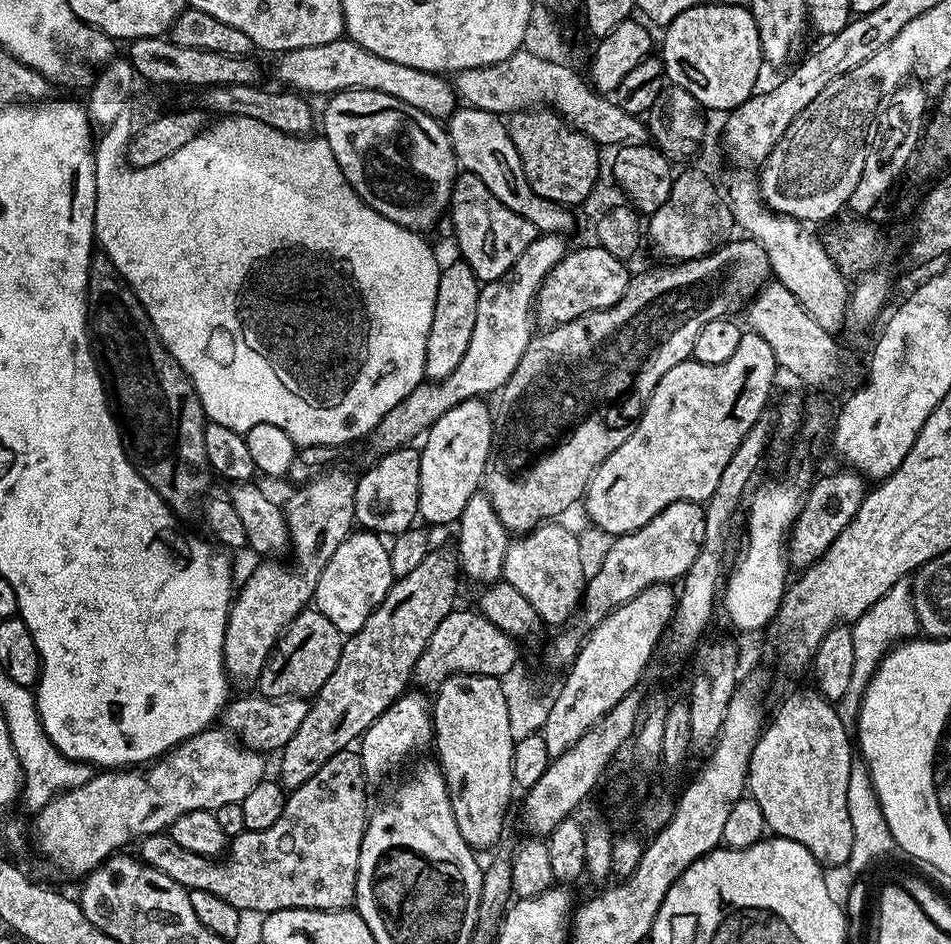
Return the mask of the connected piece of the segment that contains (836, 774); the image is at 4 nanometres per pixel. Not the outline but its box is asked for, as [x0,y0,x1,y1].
[746,686,854,866]

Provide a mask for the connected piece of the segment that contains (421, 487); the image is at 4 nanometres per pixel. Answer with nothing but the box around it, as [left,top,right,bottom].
[418,398,494,525]

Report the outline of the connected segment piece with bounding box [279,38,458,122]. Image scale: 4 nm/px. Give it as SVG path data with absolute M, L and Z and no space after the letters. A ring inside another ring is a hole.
M347 38L326 42L326 46L306 46L302 50L290 50L283 53L279 60L281 74L301 94L317 92L324 98L329 94L348 92L352 88L378 90L382 94L390 94L390 98L406 102L406 106L414 106L414 110L422 110L422 114L430 114L441 122L447 121L458 107L455 87L449 81L447 84L443 75L423 72L414 66L402 66L402 62L390 62L390 58L378 58L378 54L362 50L358 42Z

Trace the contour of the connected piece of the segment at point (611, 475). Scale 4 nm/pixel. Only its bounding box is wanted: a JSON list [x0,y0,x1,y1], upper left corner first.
[582,330,778,538]

